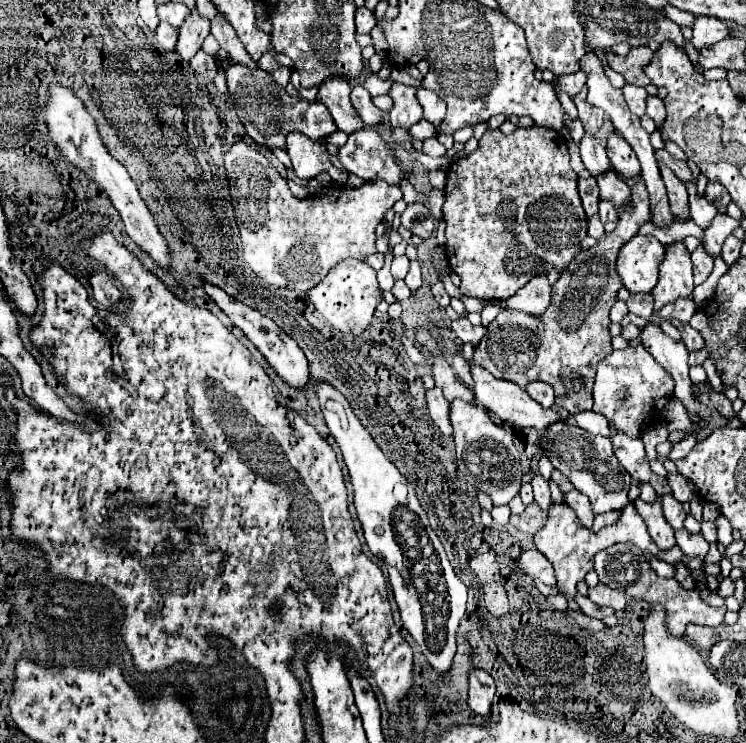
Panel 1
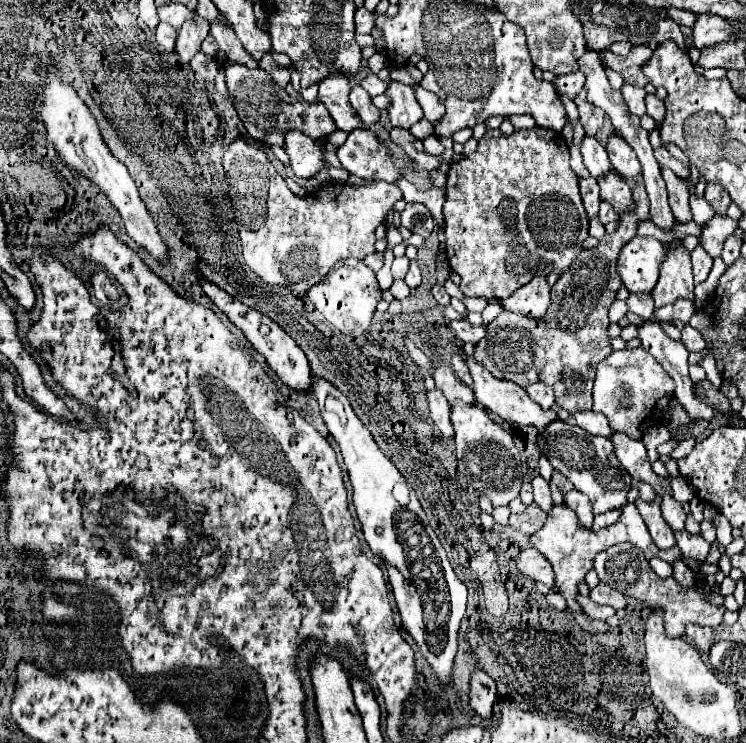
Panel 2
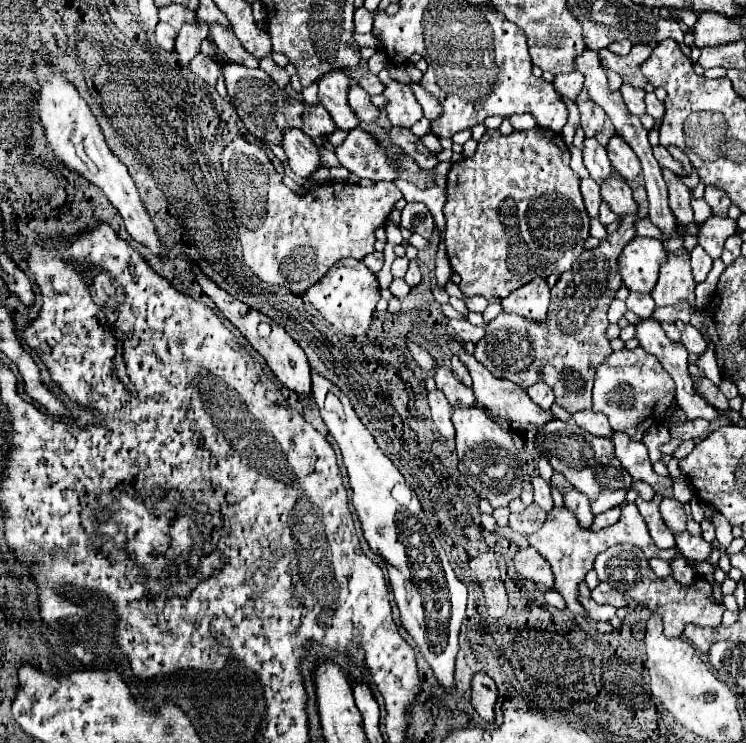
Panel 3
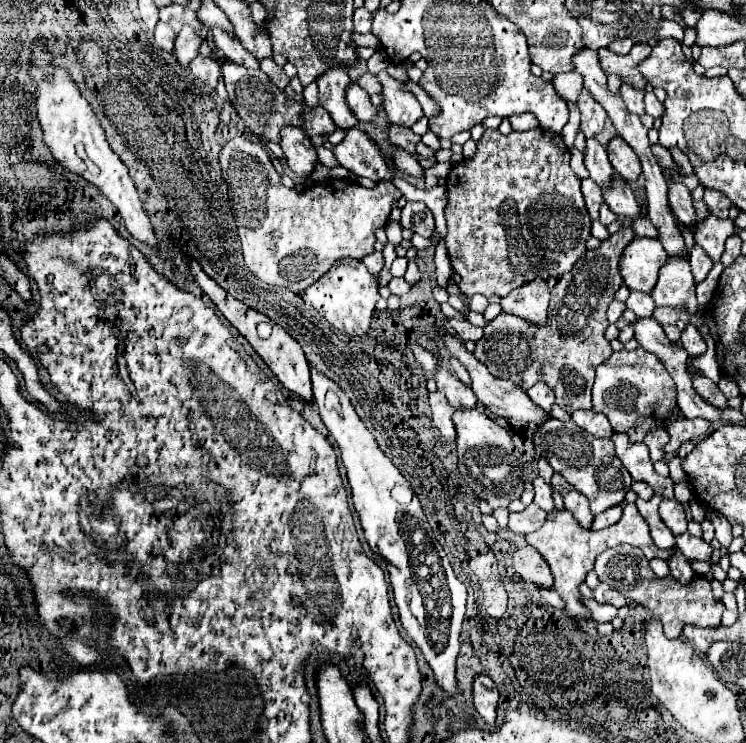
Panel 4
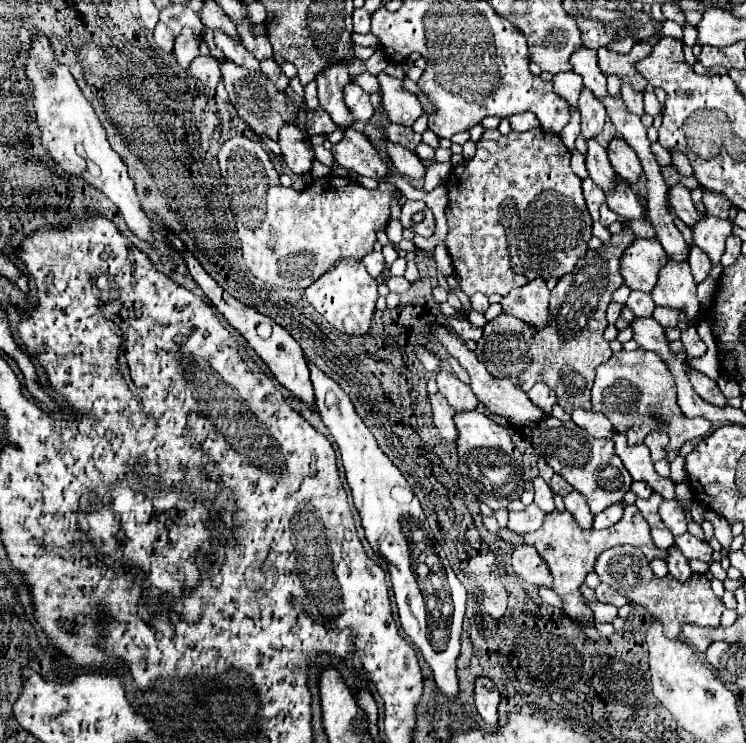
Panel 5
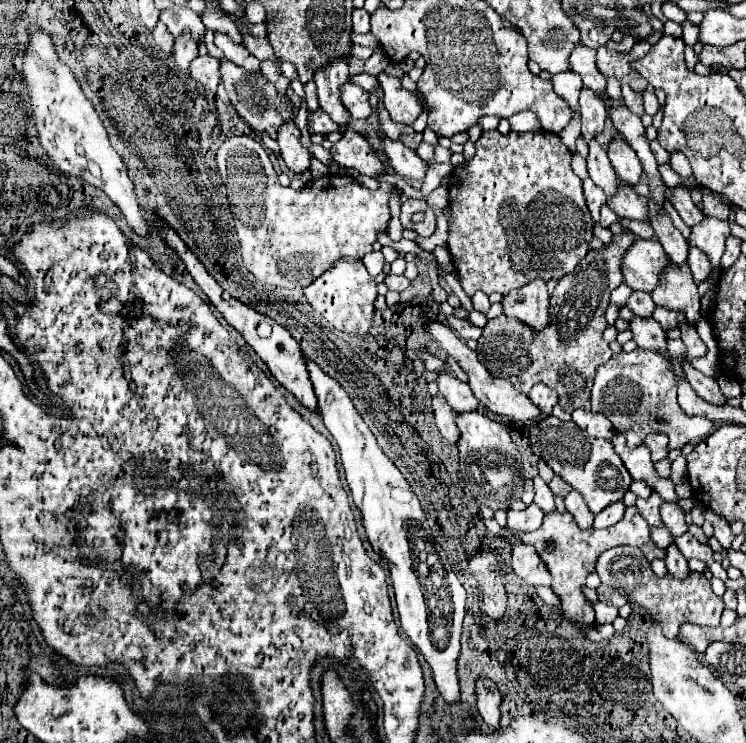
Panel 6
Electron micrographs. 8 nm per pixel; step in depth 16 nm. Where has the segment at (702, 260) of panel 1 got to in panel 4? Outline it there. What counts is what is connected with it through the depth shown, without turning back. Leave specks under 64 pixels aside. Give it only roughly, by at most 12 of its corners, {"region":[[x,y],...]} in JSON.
{"region":[[700,248],[690,250],[694,282],[706,280],[712,260]]}

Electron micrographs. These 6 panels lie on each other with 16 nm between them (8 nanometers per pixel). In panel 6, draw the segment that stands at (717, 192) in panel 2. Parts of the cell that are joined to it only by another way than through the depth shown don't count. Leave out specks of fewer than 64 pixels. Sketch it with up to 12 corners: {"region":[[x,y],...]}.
{"region":[[704,194],[704,214],[728,220],[730,202],[720,194]]}

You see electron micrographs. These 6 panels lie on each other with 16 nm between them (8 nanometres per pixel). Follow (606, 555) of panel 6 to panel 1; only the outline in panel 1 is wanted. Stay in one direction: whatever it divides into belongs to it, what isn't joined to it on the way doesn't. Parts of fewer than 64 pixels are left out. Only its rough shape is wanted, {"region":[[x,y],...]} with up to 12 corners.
{"region":[[634,544],[594,556],[600,582],[626,596],[666,606],[666,624],[718,626],[726,608],[660,578]]}

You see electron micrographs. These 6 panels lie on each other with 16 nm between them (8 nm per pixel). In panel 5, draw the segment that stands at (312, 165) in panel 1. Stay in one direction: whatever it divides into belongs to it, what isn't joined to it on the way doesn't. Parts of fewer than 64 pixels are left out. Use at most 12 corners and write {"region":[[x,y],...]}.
{"region":[[286,124],[278,140],[288,168],[310,174],[316,160],[298,126]]}

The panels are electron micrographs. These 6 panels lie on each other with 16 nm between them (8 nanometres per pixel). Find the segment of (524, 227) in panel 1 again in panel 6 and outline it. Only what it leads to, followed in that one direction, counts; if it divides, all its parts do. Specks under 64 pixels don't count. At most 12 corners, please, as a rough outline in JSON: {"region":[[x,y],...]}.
{"region":[[486,130],[452,170],[468,296],[570,274],[594,222],[558,134]]}

